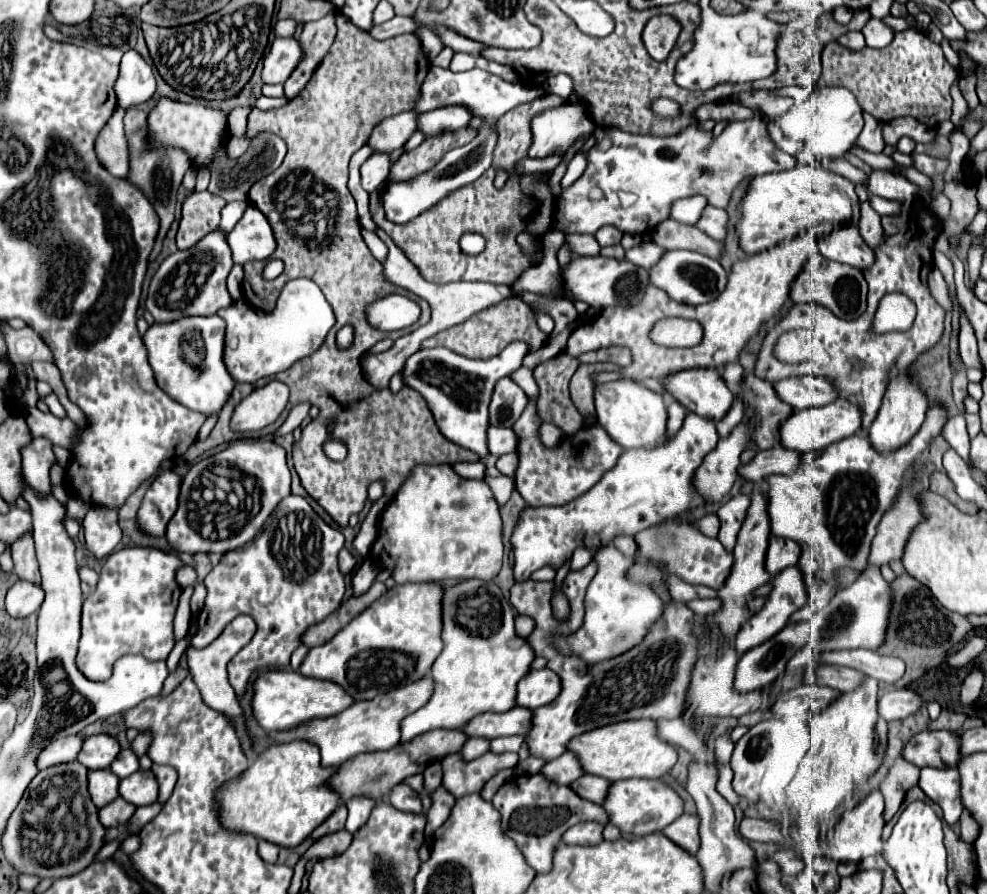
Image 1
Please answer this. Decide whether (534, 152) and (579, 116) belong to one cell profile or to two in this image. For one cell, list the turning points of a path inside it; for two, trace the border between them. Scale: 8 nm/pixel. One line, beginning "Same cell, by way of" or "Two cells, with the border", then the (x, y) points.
Same cell, by way of (539, 147), (550, 143)

